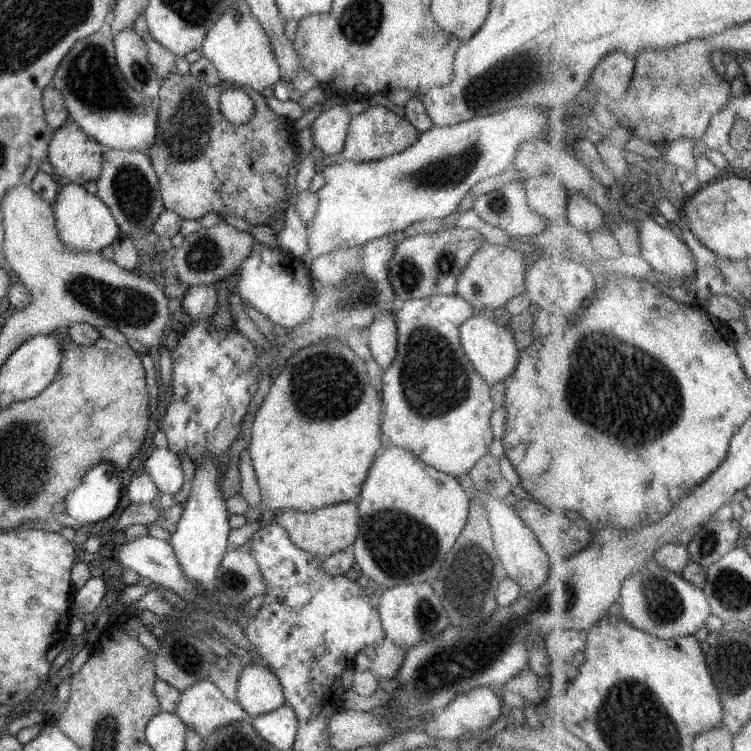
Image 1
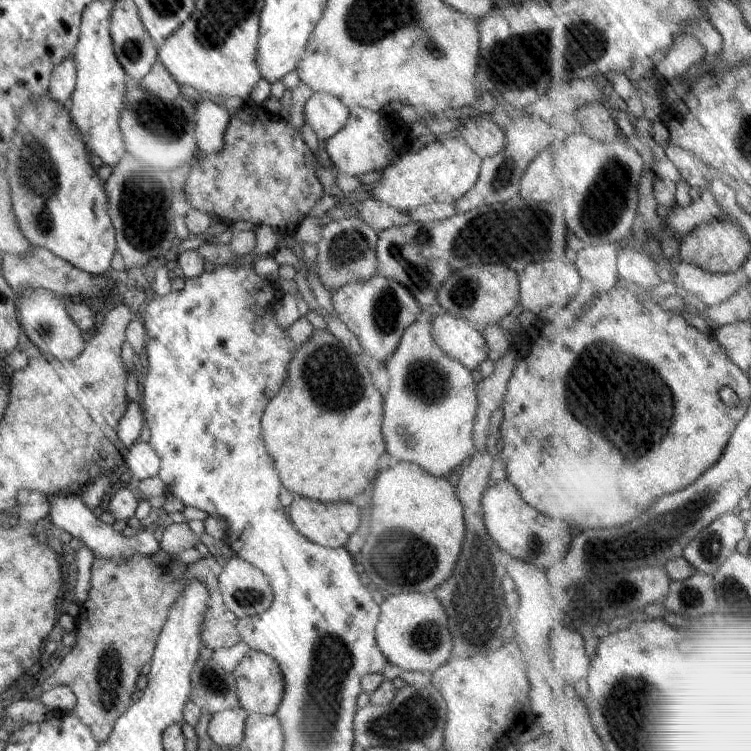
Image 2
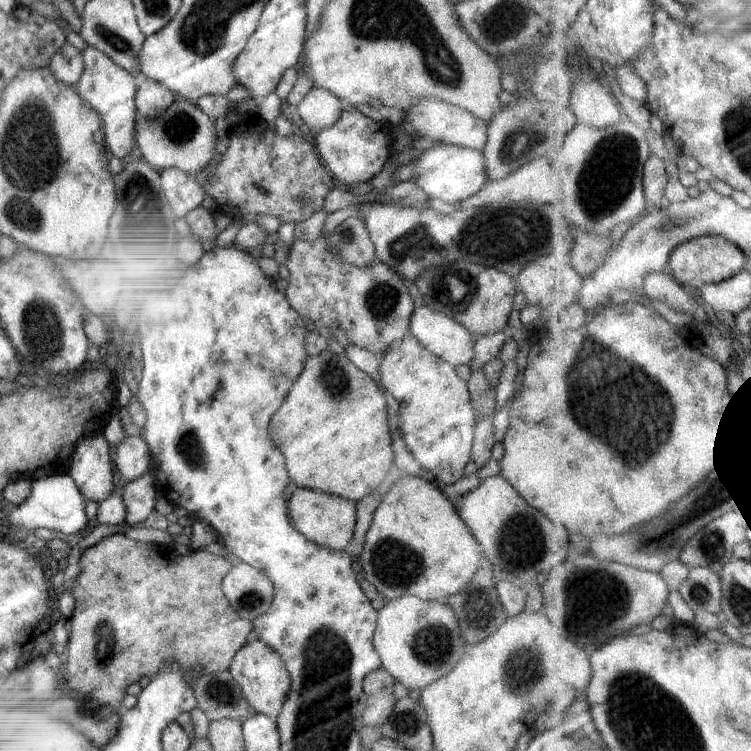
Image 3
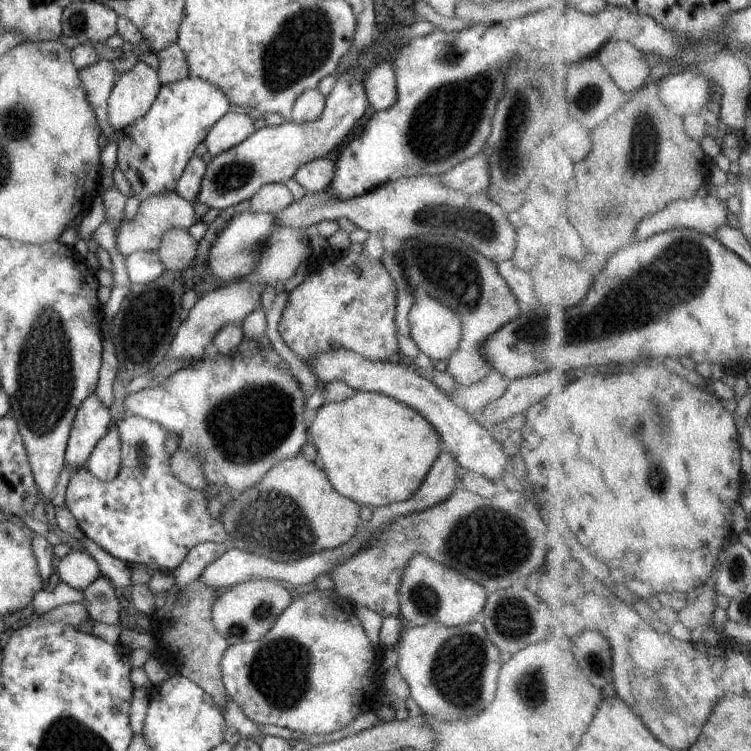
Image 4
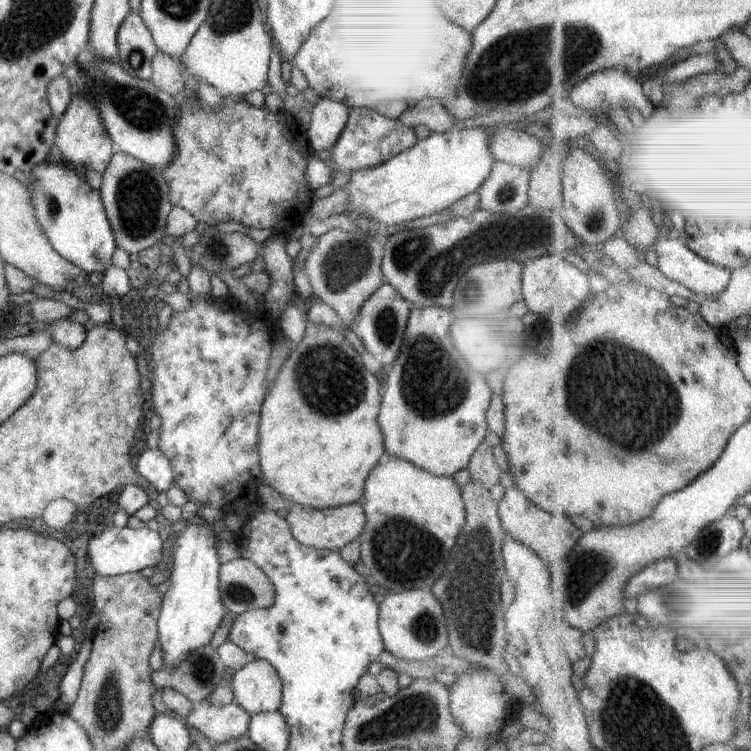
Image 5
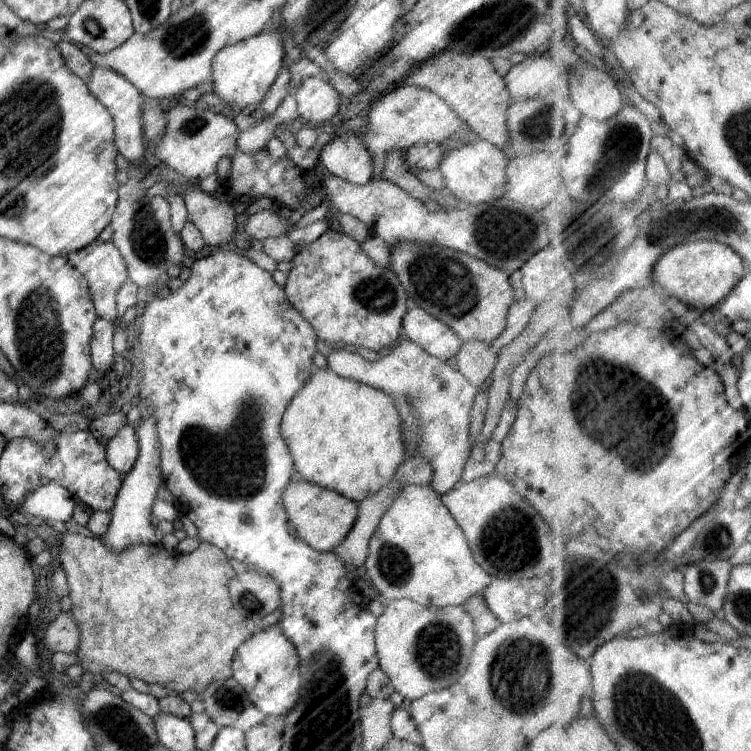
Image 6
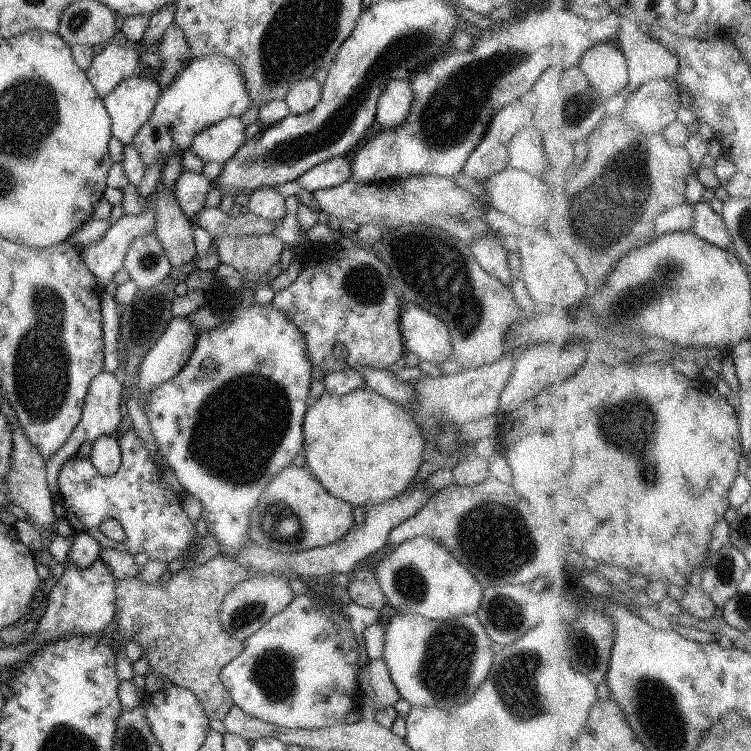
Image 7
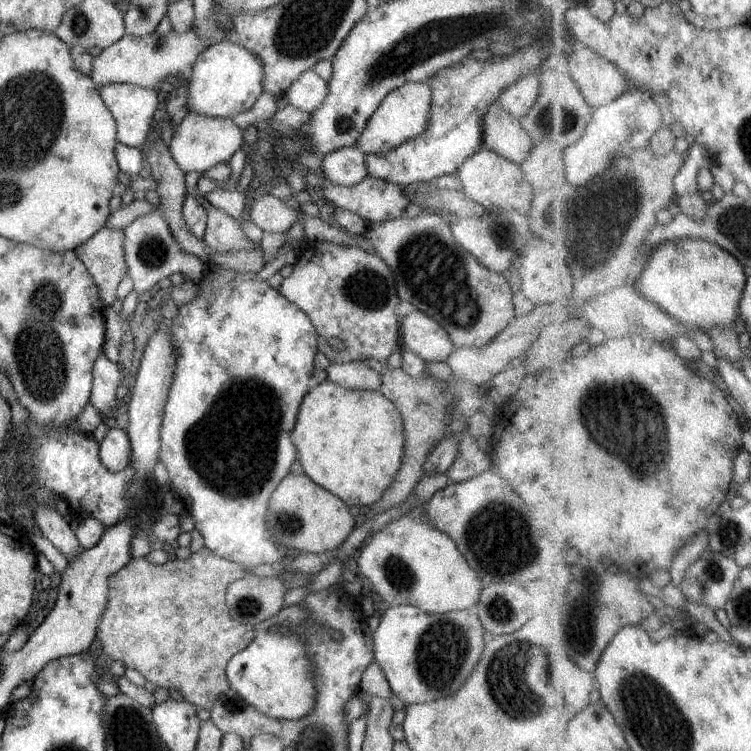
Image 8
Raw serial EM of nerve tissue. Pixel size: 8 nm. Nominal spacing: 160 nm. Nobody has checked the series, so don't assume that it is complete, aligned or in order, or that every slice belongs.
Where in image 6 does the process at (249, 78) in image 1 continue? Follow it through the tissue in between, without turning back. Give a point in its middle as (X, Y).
(235, 1)

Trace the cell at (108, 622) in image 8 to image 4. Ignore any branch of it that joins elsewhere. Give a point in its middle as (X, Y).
(184, 631)

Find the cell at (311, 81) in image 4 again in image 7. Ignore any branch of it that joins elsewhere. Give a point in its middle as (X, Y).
(276, 40)

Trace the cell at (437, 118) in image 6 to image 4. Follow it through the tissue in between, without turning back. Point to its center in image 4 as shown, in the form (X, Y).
(380, 85)

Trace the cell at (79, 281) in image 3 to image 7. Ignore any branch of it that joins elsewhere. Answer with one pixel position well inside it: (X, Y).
(103, 259)

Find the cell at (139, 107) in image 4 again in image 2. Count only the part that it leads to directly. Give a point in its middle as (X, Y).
(99, 94)

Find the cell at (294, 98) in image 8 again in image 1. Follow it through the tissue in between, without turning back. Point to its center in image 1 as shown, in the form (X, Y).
(329, 130)

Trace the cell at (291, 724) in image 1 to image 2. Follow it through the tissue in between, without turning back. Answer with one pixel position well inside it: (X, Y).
(262, 736)

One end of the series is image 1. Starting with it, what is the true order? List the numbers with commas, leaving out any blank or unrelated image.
1, 5, 2, 3, 6, 8, 7, 4

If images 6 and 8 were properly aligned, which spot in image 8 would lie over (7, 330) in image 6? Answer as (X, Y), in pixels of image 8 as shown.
(7, 330)

